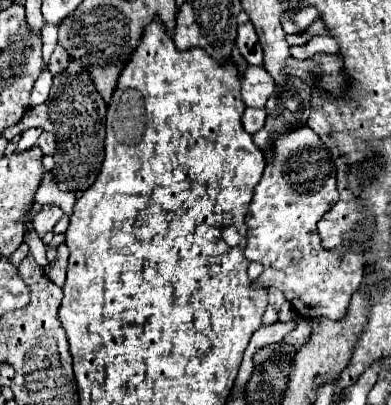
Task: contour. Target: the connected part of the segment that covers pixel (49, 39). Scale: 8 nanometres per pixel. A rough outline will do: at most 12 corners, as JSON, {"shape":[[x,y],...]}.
{"shape":[[45,24],[43,38],[43,62],[49,56],[57,44],[57,26]]}

